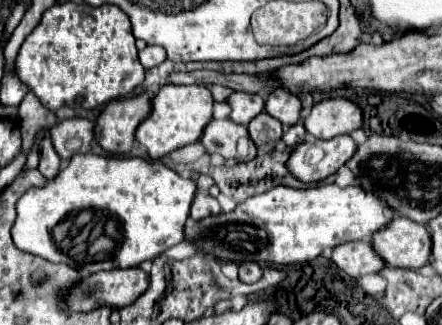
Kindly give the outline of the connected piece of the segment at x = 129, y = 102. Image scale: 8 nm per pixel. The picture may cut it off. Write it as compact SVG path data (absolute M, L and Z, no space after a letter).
M140 93L110 101L96 121L96 141L112 155L128 153L134 145L138 125L152 113L152 97Z

